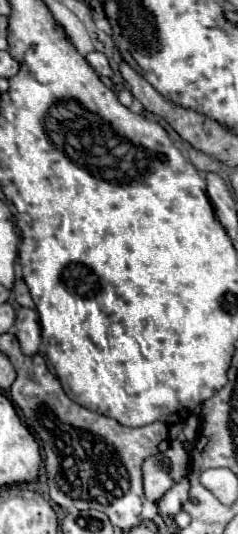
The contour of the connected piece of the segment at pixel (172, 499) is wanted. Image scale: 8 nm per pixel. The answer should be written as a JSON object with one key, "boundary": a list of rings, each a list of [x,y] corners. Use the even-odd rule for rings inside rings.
{"boundary":[[[187,479],[175,483],[159,501],[159,511],[163,517],[175,517],[181,509],[183,509],[183,503],[189,499],[189,483]]]}

